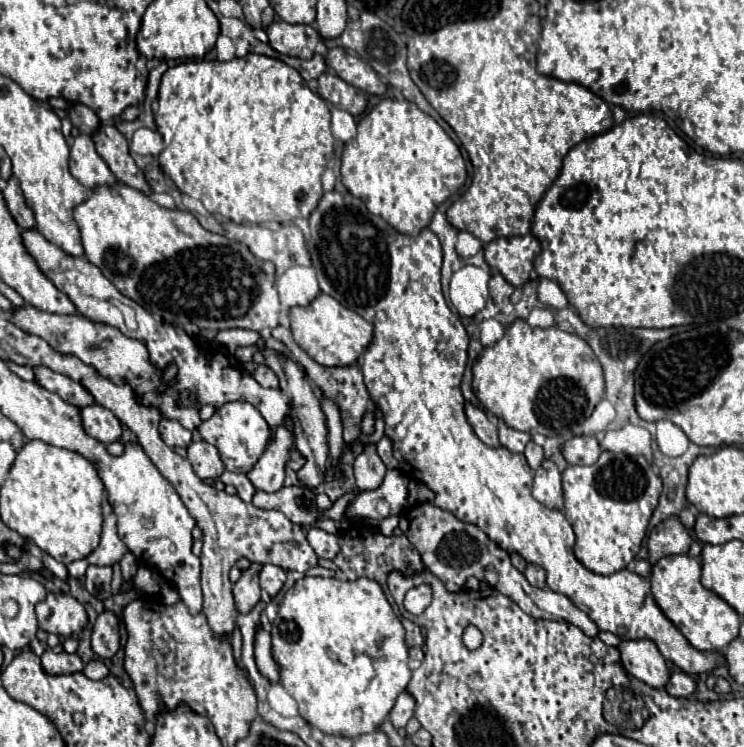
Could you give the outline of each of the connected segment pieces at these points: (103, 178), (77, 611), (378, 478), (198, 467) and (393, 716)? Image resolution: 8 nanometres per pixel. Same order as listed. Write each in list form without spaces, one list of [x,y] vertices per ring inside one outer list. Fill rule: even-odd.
[[[79,135],[73,139],[69,169],[71,175],[89,189],[97,185],[113,185],[117,181],[115,175],[109,171],[107,163],[97,153],[95,143],[89,135]]]
[[[47,593],[47,597],[35,605],[35,611],[39,629],[45,633],[69,637],[87,625],[83,605],[67,593]]]
[[[367,445],[361,455],[357,455],[355,463],[355,477],[357,477],[357,487],[359,491],[373,491],[383,483],[387,467],[375,453],[375,445]]]
[[[201,439],[187,447],[187,459],[191,461],[195,475],[201,479],[217,479],[225,471],[219,451]]]
[[[403,691],[403,693],[397,697],[397,703],[395,703],[395,707],[391,709],[391,713],[389,713],[389,721],[393,723],[395,729],[401,729],[401,727],[407,725],[407,721],[413,717],[413,707],[415,707],[413,697],[411,697],[407,691]]]

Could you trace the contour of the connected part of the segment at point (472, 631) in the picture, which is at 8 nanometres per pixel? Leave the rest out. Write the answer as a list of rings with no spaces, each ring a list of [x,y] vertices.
[[[470,625],[465,629],[462,640],[468,649],[475,650],[481,646],[483,636],[475,626]]]

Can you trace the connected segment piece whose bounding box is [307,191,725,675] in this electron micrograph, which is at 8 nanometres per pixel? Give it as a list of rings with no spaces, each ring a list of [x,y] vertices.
[[[329,191],[321,197],[317,209],[309,217],[309,229],[307,249],[317,271],[321,291],[375,327],[375,339],[361,355],[361,371],[367,391],[377,405],[375,415],[385,421],[385,435],[393,443],[393,457],[399,461],[399,471],[407,479],[427,485],[435,493],[433,505],[453,513],[465,523],[477,525],[507,553],[519,553],[527,563],[543,567],[547,571],[549,589],[569,597],[597,623],[601,631],[611,631],[619,639],[627,641],[651,639],[667,661],[691,675],[711,671],[725,663],[721,653],[703,653],[689,645],[689,641],[653,601],[647,579],[631,573],[629,569],[621,569],[613,575],[597,575],[583,567],[573,555],[575,535],[563,513],[547,509],[533,499],[531,487],[535,471],[527,465],[525,457],[511,453],[505,447],[491,449],[473,433],[465,415],[465,399],[459,389],[467,363],[469,335],[461,319],[457,319],[457,315],[447,307],[441,293],[439,277],[443,253],[437,235],[431,229],[423,229],[417,235],[403,235],[381,217],[371,215],[361,199],[339,191]]]

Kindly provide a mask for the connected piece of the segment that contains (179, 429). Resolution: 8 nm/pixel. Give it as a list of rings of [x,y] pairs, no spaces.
[[[161,419],[159,433],[169,447],[187,447],[193,441],[193,433],[173,419]]]

